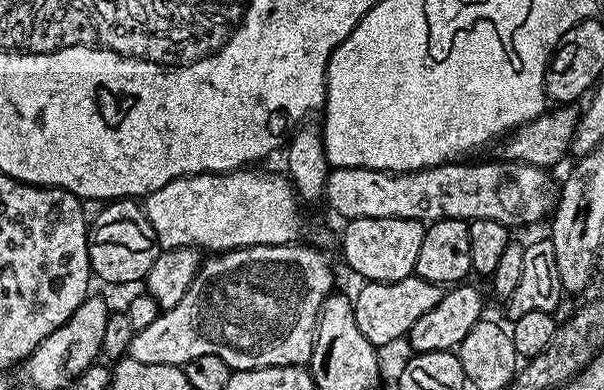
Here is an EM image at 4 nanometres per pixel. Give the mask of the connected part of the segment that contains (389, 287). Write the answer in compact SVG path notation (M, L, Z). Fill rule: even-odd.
M416 276L398 282L365 282L362 287L357 298L355 294L352 299L355 324L359 324L359 332L367 336L369 343L378 348L389 346L400 338L402 341L408 335L411 324L415 324L423 312L431 312L431 308L439 304L443 293L442 283L428 282Z

